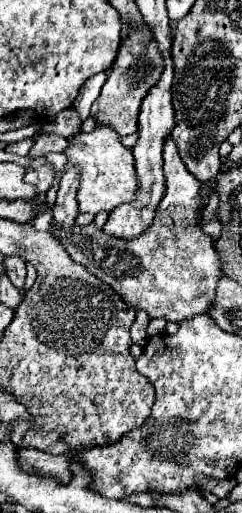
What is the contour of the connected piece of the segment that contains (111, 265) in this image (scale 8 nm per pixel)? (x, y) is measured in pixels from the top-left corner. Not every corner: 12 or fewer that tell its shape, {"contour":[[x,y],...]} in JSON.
{"contour":[[164,145],[166,195],[136,239],[50,233],[128,305],[180,323],[222,265],[196,225],[200,181]]}

